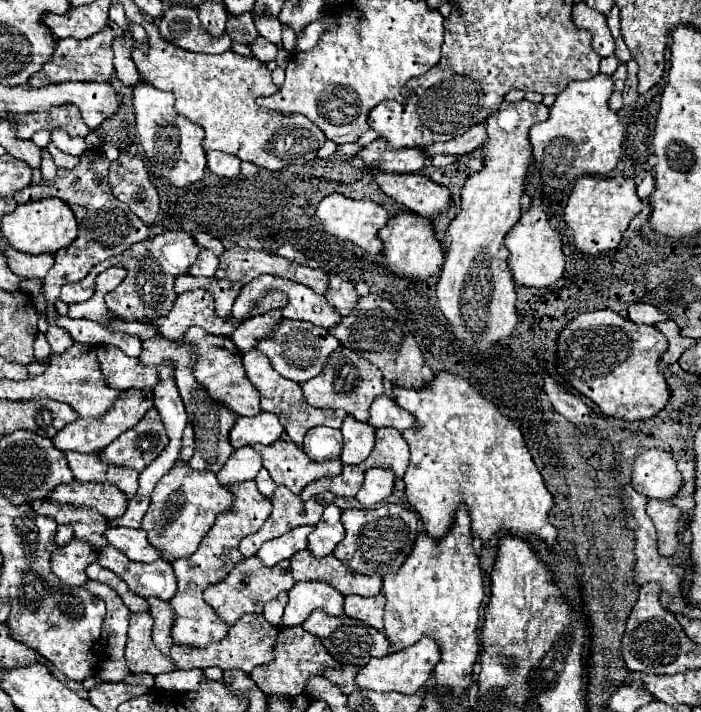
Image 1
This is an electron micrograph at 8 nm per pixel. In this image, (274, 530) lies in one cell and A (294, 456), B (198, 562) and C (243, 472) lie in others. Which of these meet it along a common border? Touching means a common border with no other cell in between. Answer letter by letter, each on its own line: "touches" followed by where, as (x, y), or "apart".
A: touches (288, 489)
B: touches (255, 531)
C: apart

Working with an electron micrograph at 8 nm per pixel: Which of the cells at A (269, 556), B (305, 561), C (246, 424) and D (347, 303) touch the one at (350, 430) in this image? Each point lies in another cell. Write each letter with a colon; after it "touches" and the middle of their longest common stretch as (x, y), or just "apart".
A: apart
B: apart
C: apart
D: apart

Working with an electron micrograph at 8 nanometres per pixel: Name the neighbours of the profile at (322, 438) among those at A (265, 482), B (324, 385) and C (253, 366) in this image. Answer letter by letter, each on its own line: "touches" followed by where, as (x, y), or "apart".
A: apart
B: apart
C: touches (315, 427)

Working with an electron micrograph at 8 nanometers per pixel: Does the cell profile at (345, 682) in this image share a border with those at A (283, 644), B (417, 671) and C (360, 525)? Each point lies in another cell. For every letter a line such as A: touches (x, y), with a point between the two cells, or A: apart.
A: touches (332, 668)
B: touches (356, 680)
C: apart

